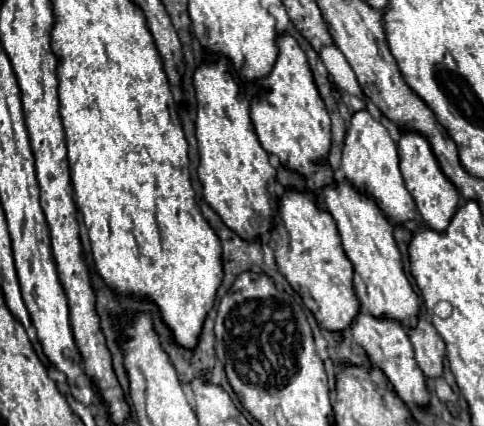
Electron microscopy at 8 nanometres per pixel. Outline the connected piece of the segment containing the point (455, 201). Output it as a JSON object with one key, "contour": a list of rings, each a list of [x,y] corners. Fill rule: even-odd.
{"contour":[[[416,131],[402,133],[402,139],[398,143],[398,155],[400,155],[400,171],[404,177],[406,189],[414,197],[422,221],[434,231],[440,231],[440,233],[446,231],[446,227],[450,225],[450,221],[452,221],[452,217],[460,205],[460,193],[446,179],[446,175],[440,171],[438,161],[430,149],[430,143],[426,141],[426,137],[422,137]]]}

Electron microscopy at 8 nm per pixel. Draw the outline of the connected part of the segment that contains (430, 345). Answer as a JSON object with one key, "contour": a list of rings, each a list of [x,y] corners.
{"contour":[[[420,317],[418,325],[414,329],[408,329],[408,337],[414,345],[416,363],[424,371],[424,375],[430,379],[440,377],[444,369],[446,347],[444,347],[442,337],[434,329],[434,325],[426,321],[424,317]]]}

